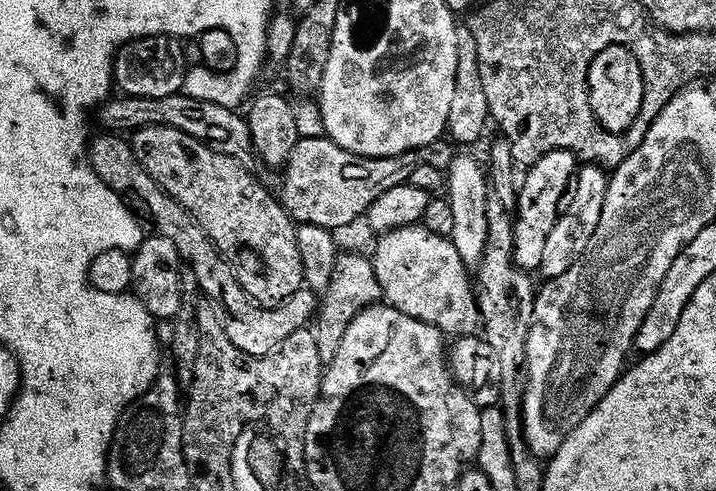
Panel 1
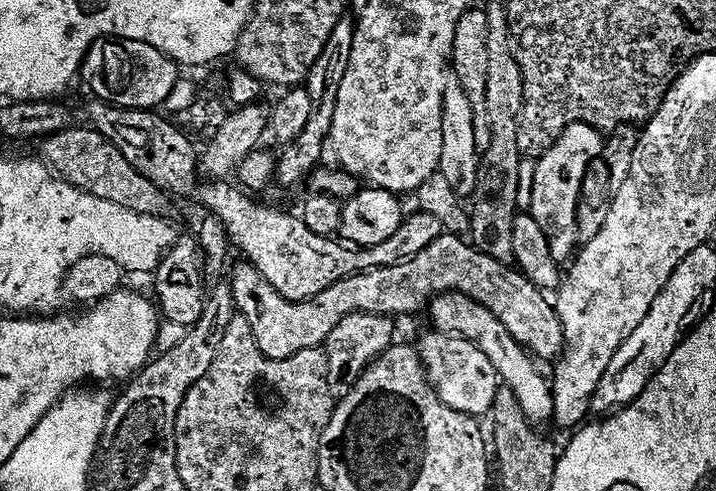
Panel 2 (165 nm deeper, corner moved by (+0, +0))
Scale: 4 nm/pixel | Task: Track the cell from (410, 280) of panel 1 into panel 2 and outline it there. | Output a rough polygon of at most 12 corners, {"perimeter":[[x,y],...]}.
{"perimeter":[[460,293],[428,306],[437,331],[474,342],[533,426],[551,383],[486,307]]}

